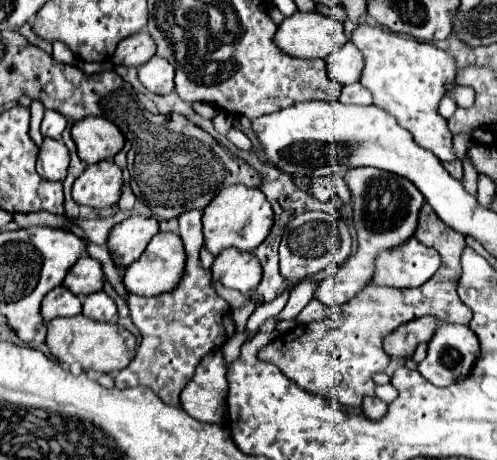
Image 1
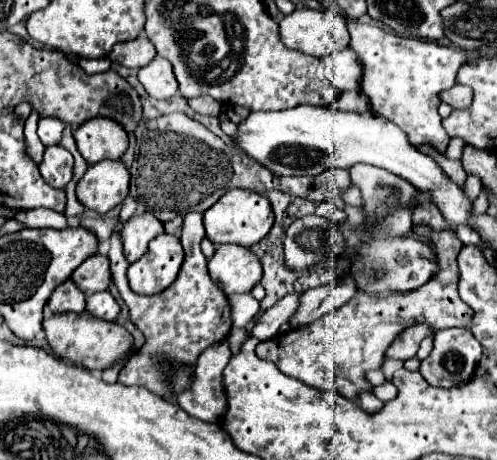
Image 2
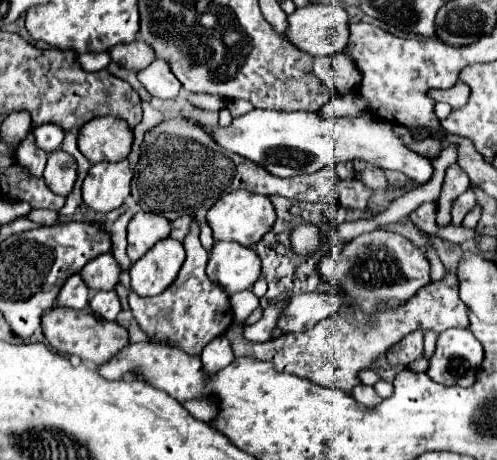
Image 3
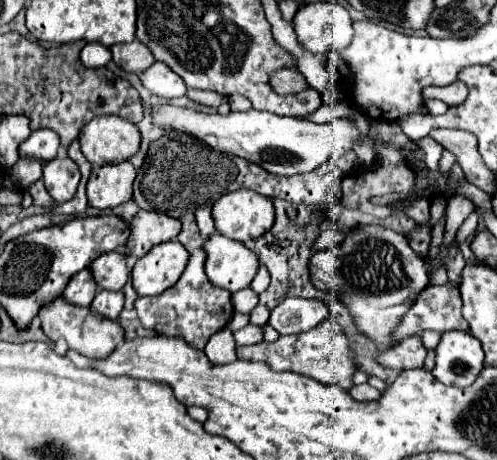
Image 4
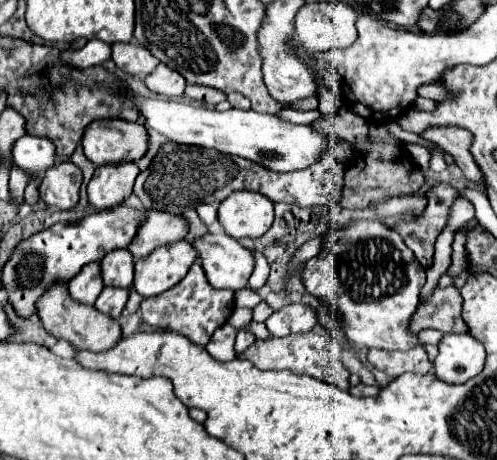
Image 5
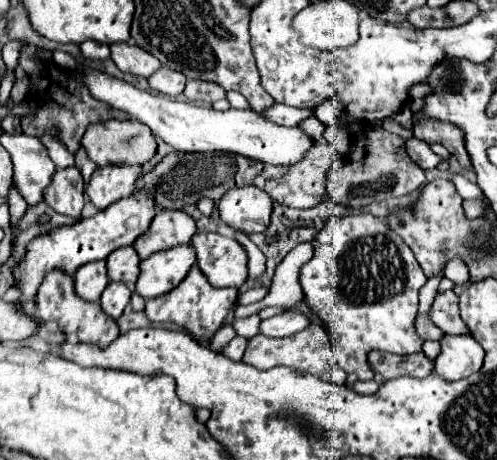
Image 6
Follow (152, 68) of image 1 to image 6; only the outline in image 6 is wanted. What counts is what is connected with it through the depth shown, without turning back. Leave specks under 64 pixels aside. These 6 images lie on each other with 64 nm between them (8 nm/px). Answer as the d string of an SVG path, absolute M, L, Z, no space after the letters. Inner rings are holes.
M160 68L158 72L154 72L150 78L148 78L148 84L152 90L164 94L164 96L178 96L182 94L184 86L186 86L186 76L176 72L176 70L170 70L170 68Z

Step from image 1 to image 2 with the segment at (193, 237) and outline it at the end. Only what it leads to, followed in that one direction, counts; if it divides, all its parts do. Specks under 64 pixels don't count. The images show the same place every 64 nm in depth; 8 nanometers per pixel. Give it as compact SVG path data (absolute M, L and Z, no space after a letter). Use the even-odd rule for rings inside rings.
M190 212L188 216L184 216L184 224L182 224L180 240L182 240L186 258L184 258L184 264L180 268L176 282L170 288L166 288L162 294L138 296L130 290L128 280L126 280L128 262L122 254L122 242L118 238L118 232L112 232L110 252L108 252L108 260L112 264L112 280L130 310L130 320L146 338L144 346L120 370L120 376L118 376L120 384L144 386L150 392L154 392L166 400L174 400L176 394L170 388L172 370L176 370L176 366L194 366L198 356L208 346L218 344L228 338L228 334L232 330L230 302L228 302L228 296L208 276L206 258L200 250L202 238L204 238L202 214Z

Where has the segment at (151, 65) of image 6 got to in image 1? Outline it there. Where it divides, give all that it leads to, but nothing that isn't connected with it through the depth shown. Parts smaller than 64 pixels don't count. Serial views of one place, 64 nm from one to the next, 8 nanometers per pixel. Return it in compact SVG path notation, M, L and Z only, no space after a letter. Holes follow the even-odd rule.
M142 30L138 34L124 38L118 44L118 48L112 56L112 62L116 66L142 66L154 54L156 54L156 42L152 40L152 36L148 36L146 30Z

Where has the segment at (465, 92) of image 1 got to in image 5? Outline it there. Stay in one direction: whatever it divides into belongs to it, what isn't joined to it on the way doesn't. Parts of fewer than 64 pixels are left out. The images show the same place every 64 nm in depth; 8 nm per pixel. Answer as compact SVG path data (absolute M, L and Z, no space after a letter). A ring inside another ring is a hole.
M440 82L436 84L426 84L426 86L420 86L418 88L418 96L424 96L424 98L432 98L432 100L444 100L444 98L450 98L450 90L446 90Z

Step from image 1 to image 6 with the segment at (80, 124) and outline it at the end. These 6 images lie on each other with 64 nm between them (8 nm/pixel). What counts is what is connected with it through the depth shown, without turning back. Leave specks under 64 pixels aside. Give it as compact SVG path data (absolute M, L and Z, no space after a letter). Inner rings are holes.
M108 120L100 124L92 124L92 128L86 130L82 138L82 146L90 160L94 160L98 166L108 164L144 164L148 162L156 152L156 142L146 124L134 122L134 120Z

